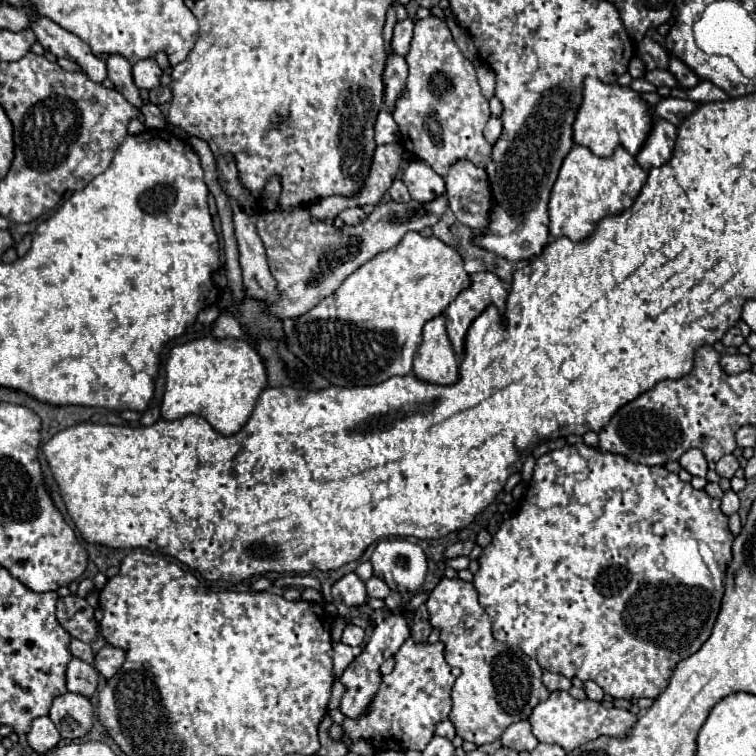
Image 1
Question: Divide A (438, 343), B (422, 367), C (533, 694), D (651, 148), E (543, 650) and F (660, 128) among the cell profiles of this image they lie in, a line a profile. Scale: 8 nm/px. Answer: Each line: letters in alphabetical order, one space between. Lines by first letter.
A B
C
D F
E

